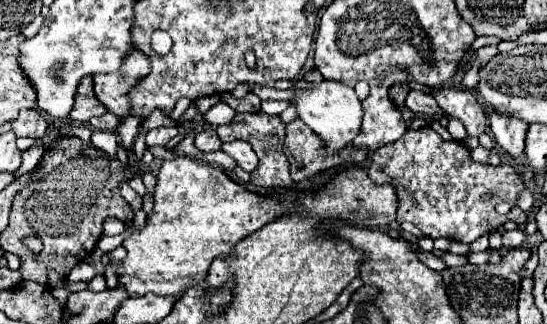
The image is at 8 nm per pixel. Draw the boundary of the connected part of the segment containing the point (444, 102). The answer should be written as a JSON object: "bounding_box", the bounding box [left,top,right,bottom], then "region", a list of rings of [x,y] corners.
{"bounding_box":[429,89,487,137],"region":[[[431,89],[429,95],[435,97],[437,105],[451,117],[465,123],[465,129],[469,135],[477,137],[487,129],[487,115],[485,107],[469,93],[461,89]]]}

